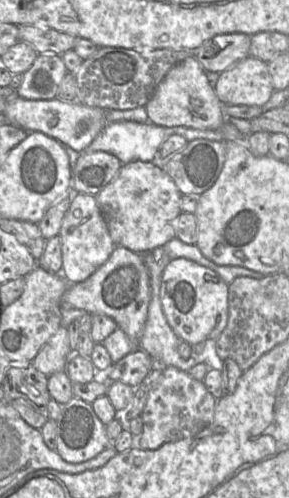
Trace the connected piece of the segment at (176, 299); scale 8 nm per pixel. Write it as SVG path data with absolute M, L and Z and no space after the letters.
M176 258L165 267L160 288L160 301L164 315L174 333L190 345L204 342L207 339L216 340L228 323L229 284L212 269L202 266L186 258Z

